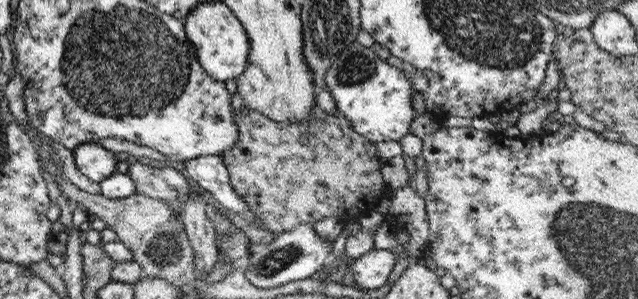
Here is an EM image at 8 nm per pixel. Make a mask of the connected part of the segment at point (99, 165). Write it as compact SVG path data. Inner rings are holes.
M81 143L72 152L75 167L92 182L99 184L116 172L115 154L98 143Z

